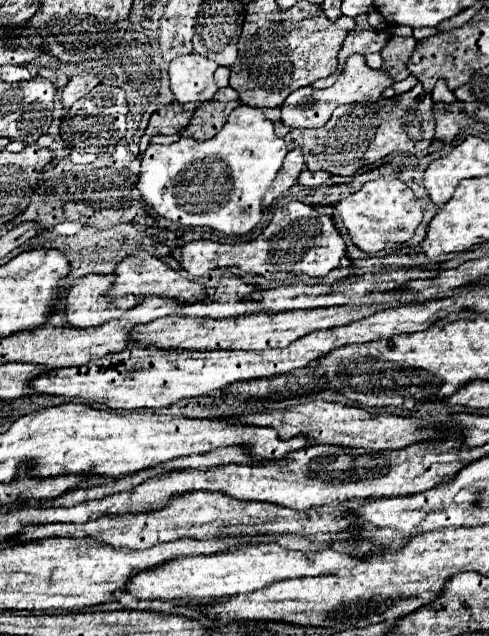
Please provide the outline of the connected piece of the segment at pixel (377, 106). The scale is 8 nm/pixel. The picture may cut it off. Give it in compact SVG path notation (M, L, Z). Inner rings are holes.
M421 84L409 92L393 98L379 98L371 104L349 104L339 106L329 122L317 130L291 130L285 136L287 148L303 148L305 164L309 170L303 170L299 184L303 186L325 186L331 174L355 176L365 166L393 154L417 154L433 142L435 118L433 118L433 100L431 94L423 90ZM325 170L325 172L311 172ZM331 172L331 174L327 174Z

